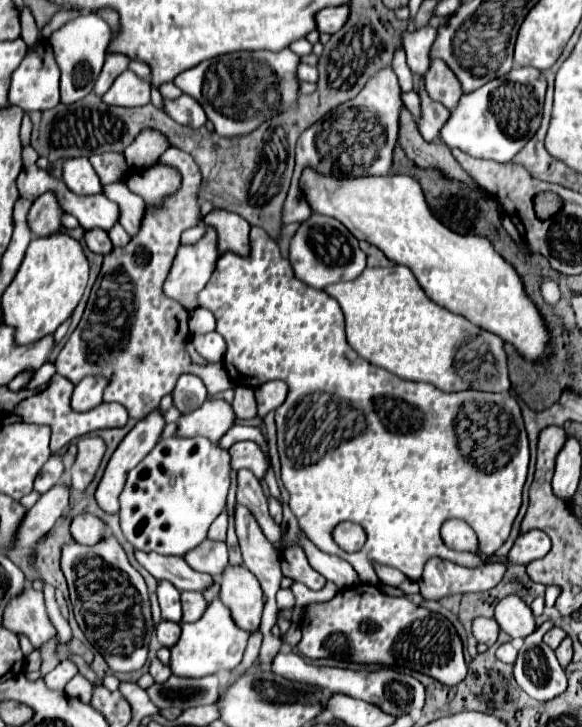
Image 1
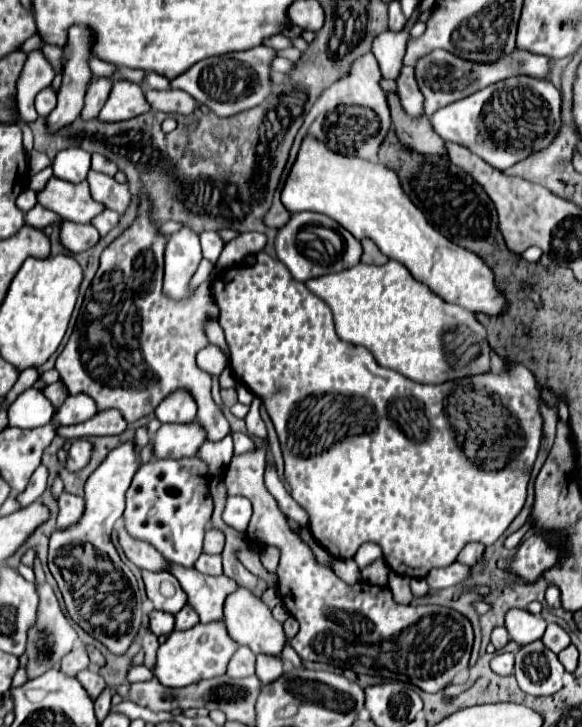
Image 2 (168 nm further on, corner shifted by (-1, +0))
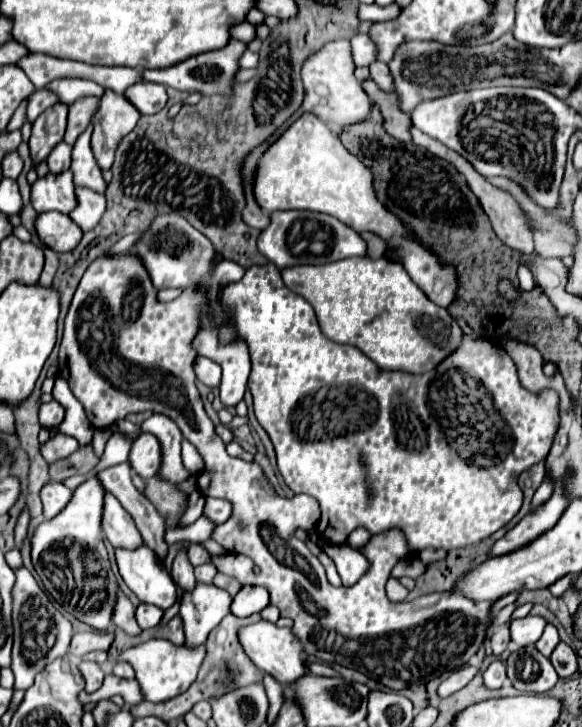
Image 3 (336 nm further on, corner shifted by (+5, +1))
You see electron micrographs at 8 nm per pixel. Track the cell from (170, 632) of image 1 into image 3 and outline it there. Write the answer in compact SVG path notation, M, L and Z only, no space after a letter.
M140 604L136 608L136 620L138 620L138 624L140 624L142 630L156 628L160 624L162 616L164 616L164 612L160 608L152 606L152 604Z

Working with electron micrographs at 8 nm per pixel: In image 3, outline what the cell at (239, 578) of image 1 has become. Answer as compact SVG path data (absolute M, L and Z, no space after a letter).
M260 620L250 626L242 626L238 630L240 646L244 648L246 656L264 672L274 676L282 686L288 686L292 678L300 678L300 674L306 674L304 660L302 660L302 646L296 642L296 636L290 632L290 628L278 628L276 624L268 620Z

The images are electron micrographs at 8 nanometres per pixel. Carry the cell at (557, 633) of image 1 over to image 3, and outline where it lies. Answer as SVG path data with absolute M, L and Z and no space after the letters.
M548 624L548 626L544 628L544 634L540 636L540 640L536 642L536 648L538 648L544 656L550 656L558 642L560 642L560 638L558 638L556 626L554 626L554 624Z

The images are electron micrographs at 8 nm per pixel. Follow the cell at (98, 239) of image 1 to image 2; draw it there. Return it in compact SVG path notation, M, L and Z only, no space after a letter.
M74 221L60 223L60 243L70 253L82 253L98 243L100 235L92 225L80 225Z

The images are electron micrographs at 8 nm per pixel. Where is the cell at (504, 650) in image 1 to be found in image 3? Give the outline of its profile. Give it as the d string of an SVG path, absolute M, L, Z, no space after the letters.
M494 660L486 670L484 670L484 684L488 688L500 688L506 680L506 664L502 660Z

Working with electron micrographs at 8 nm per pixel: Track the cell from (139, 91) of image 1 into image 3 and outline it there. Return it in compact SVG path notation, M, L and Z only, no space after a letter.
M106 88L104 96L100 98L100 108L92 120L92 152L98 166L106 172L114 162L116 142L128 134L140 118L140 112L126 96L116 94L114 90Z

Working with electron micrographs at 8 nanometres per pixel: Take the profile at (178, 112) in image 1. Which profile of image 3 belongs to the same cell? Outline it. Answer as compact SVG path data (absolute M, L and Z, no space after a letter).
M138 82L136 86L130 86L124 96L140 110L140 114L156 114L168 102L166 88L154 82Z

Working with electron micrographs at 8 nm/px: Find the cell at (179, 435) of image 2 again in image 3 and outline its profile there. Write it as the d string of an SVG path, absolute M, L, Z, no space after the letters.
M140 434L130 450L130 464L142 478L156 476L162 466L162 446L154 434Z

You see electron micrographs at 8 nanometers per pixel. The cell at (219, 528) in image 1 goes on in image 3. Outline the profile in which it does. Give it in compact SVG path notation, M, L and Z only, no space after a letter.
M192 544L192 546L188 548L188 558L190 558L192 566L198 566L198 564L208 562L210 554L208 554L208 550L206 550L202 544Z

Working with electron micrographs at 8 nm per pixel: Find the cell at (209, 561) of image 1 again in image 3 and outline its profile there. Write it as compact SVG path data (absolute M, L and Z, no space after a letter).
M204 562L204 564L200 564L200 566L194 568L194 574L196 574L198 582L212 582L214 576L216 576L216 572L218 570L216 570L216 566L212 562Z

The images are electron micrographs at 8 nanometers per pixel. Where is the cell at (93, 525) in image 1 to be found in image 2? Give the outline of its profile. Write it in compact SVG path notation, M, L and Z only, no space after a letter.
M60 493L58 497L58 517L56 517L56 523L58 523L58 529L64 529L72 523L76 523L84 513L84 499L78 497L78 495L72 495L72 493Z

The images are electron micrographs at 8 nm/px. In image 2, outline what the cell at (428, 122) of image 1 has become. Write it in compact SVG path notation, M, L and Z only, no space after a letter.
M402 67L398 79L396 79L396 93L400 97L400 103L402 107L406 109L408 115L412 117L418 117L422 115L422 93L416 85L416 79L414 79L414 67Z

